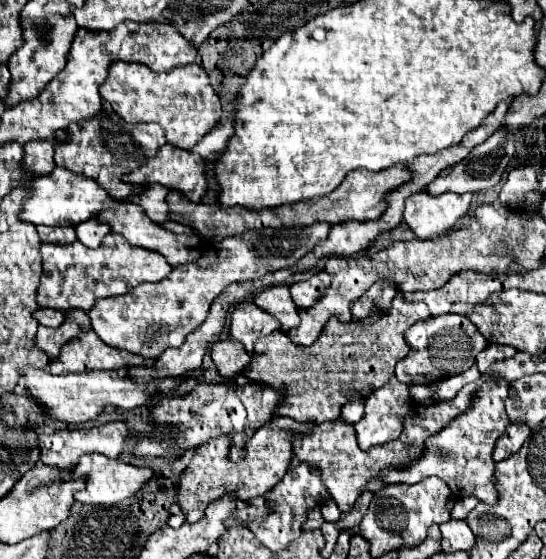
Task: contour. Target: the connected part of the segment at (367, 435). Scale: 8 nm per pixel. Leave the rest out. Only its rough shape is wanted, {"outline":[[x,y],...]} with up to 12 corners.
{"outline":[[396,376],[366,398],[360,448],[396,440],[410,404]]}

